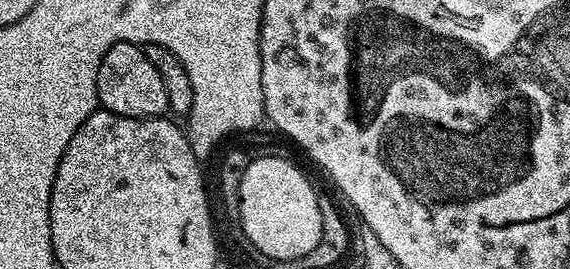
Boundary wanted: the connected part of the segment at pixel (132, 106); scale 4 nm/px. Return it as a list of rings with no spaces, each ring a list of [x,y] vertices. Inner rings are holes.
[[[118,43],[105,53],[101,61],[101,69],[97,69],[97,93],[102,110],[112,111],[125,117],[134,119],[153,119],[168,114],[167,98],[165,97],[165,84],[161,82],[161,73],[153,69],[153,61],[149,61],[146,50],[137,43]]]

